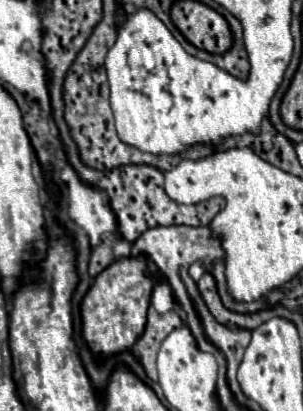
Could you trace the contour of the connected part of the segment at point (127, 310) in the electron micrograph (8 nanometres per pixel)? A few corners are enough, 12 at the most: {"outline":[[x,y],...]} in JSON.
{"outline":[[129,256],[97,274],[81,302],[95,354],[129,350],[153,280]]}

